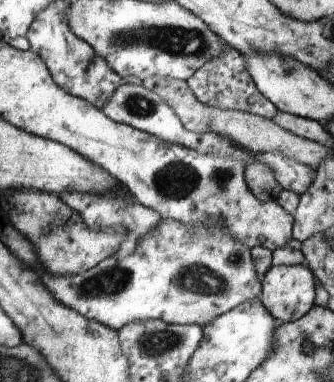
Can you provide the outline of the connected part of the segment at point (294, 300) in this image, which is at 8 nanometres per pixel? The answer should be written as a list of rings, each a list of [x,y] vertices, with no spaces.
[[[306,264],[278,265],[278,267],[271,267],[262,277],[262,290],[259,298],[265,309],[279,323],[294,322],[306,316],[306,313],[313,309],[318,284],[314,271],[310,270]]]

